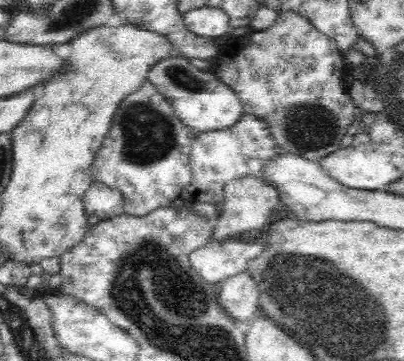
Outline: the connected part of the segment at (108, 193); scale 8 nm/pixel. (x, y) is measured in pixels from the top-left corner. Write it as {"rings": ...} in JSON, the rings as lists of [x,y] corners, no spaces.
{"rings":[[[94,180],[85,190],[83,209],[88,217],[99,221],[109,220],[124,214],[124,198],[118,188]]]}

